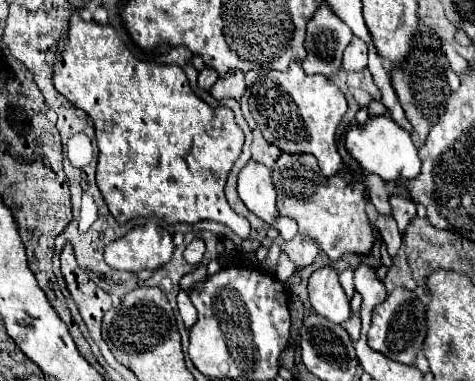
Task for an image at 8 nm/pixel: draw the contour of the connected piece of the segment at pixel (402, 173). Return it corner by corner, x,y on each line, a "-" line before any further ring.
369,117
365,125
359,125
345,135
345,147
349,155
361,165
361,169
379,175
385,183
395,183
399,179
415,179
421,171
421,161
417,157
417,147
411,141
411,135
401,129
391,117

